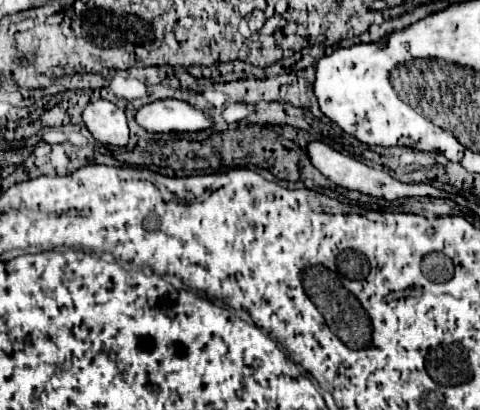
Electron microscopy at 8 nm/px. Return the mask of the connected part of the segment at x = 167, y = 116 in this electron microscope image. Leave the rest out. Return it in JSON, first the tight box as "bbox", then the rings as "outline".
{"bbox":[137,100,213,132],"outline":[[[157,100],[137,112],[137,124],[147,132],[201,132],[213,128],[213,120],[201,108],[181,100]]]}

